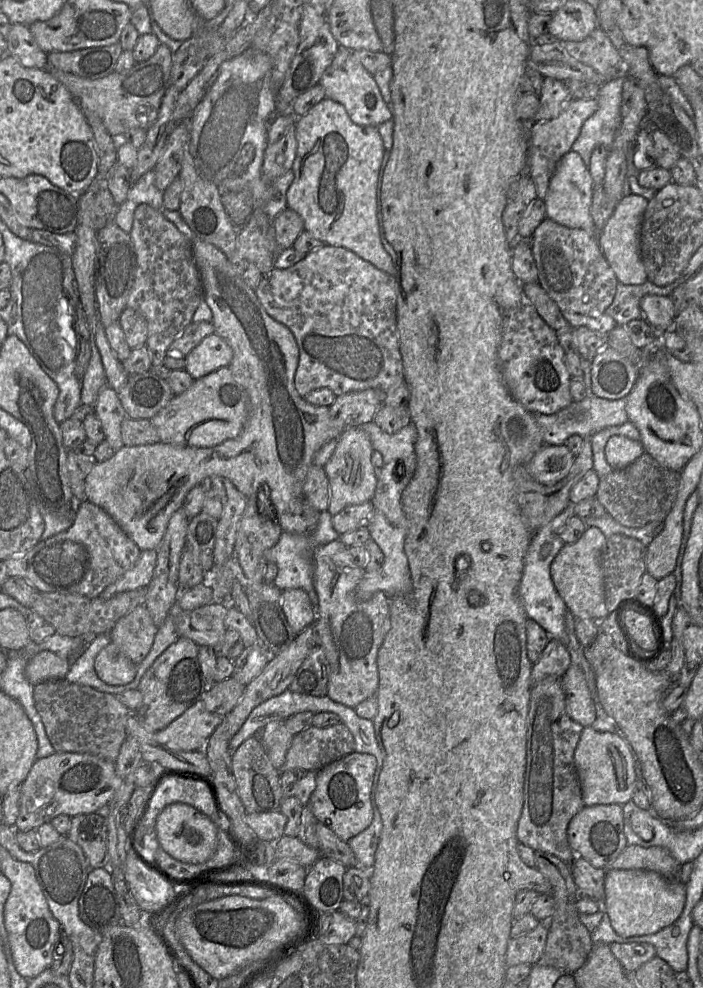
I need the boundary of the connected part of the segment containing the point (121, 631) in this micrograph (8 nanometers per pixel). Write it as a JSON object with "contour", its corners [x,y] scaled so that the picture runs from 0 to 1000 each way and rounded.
{"contour":[[[199,612],[174,623],[155,643],[158,650],[195,673],[213,660],[225,637],[209,614]]]}

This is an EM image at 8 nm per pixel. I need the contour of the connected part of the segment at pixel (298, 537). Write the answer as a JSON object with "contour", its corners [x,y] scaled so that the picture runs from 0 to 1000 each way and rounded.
{"contour":[[[467,517],[455,518],[454,526],[444,537],[435,540],[403,538],[394,551],[377,559],[380,570],[387,569],[395,574],[395,582],[388,592],[401,599],[410,596],[428,595],[441,604],[450,616],[451,602],[445,592],[445,560],[451,553],[484,546],[484,543],[474,533],[472,521]]]}

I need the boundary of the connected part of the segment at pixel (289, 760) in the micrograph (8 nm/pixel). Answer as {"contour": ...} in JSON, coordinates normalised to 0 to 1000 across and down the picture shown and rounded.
{"contour":[[[488,732],[464,737],[442,734],[418,744],[405,771],[394,779],[398,782],[417,777],[454,780],[501,761],[504,746]]]}

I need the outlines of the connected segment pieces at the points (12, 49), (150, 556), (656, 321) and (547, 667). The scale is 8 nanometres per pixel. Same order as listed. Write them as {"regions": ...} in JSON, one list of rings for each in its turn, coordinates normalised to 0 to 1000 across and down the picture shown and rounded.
{"regions":[[[[20,24],[9,38],[10,54],[26,60],[36,68],[65,70],[68,56],[53,46],[40,26]]],[[[223,556],[201,558],[192,572],[151,594],[142,604],[156,606],[174,599],[209,595],[218,584],[222,568]]],[[[917,299],[910,305],[913,321],[933,336],[946,336],[959,329],[962,316],[952,300]]],[[[782,646],[768,667],[757,673],[757,695],[778,685],[799,685],[811,673],[807,655],[797,648]]]]}

